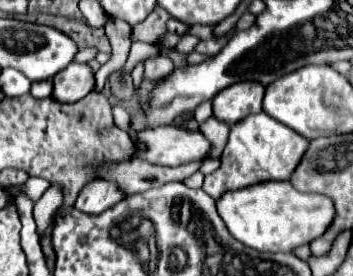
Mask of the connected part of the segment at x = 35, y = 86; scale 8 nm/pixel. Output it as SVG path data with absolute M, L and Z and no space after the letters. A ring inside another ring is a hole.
M51 80L33 82L29 94L31 94L31 96L37 96L37 98L47 98L47 96L51 96Z

